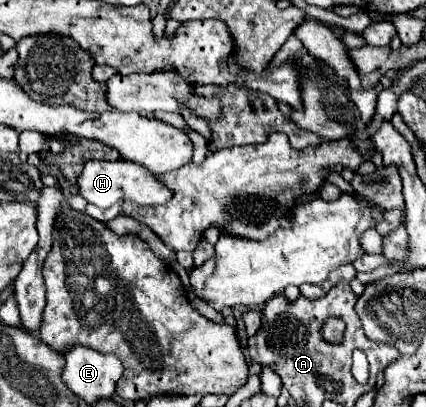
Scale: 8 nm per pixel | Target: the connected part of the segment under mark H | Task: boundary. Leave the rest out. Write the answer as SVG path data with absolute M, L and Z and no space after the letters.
M118 159L118 161L88 161L82 169L82 173L78 175L76 179L76 185L78 185L78 191L80 195L100 207L100 209L108 209L112 207L114 203L118 201L134 201L138 205L160 205L164 201L170 201L172 197L172 191L166 189L152 173L148 173L148 169L144 169L142 165L136 165L132 161L124 161L124 159Z

